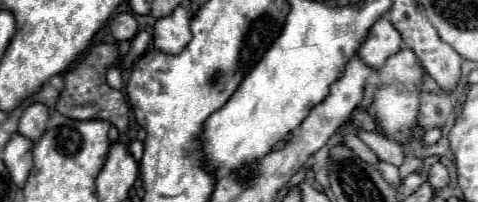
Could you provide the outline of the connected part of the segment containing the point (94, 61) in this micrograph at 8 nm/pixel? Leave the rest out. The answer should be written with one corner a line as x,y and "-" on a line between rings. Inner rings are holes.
97,45
89,55
71,71
65,73
65,89
59,95
57,111
69,119
105,119
111,121
119,131
119,143
129,143
129,105
121,91
111,89
105,81
107,69
119,63
119,45

